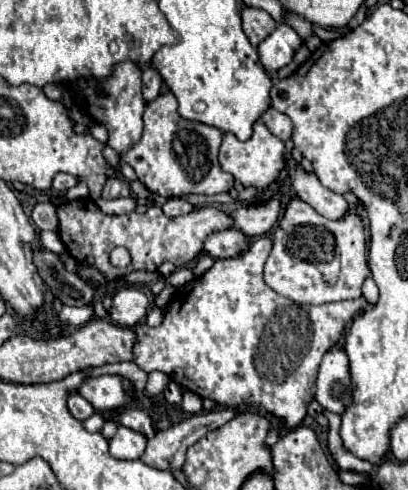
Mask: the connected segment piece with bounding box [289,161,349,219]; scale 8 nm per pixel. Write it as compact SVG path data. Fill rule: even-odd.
M289 161L289 177L297 195L323 217L341 219L347 213L349 203L345 201L345 197L323 187L315 173L305 173L301 167L295 165L295 161Z

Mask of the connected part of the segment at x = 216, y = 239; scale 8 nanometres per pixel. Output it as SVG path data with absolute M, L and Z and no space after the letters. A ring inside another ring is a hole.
M225 229L209 235L209 239L205 241L205 253L209 253L215 259L237 257L247 249L247 245L249 245L249 237L243 231Z

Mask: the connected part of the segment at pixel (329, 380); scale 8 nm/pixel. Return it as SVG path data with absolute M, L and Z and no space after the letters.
M333 347L323 357L323 363L319 367L315 399L323 409L343 415L353 401L351 397L353 397L353 383L349 375L347 353L339 347Z

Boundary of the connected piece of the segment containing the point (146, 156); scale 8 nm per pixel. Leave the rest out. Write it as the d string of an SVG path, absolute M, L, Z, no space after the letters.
M171 91L157 95L145 105L145 129L141 141L129 149L121 163L129 163L137 179L159 197L181 197L181 195L217 195L229 193L233 177L219 167L217 151L221 147L223 133L205 123L187 121L177 113L177 99Z

